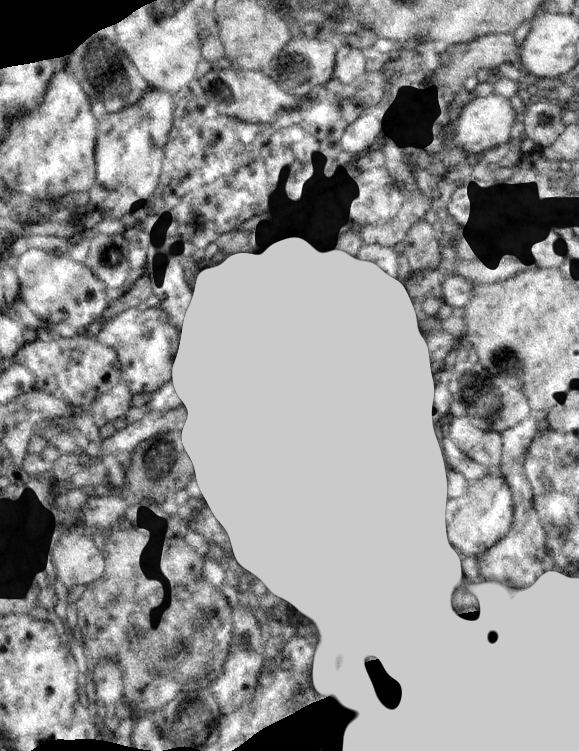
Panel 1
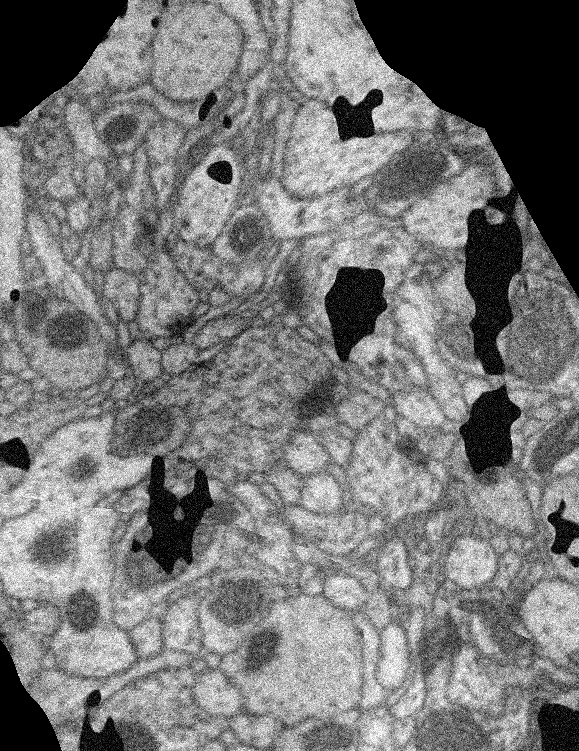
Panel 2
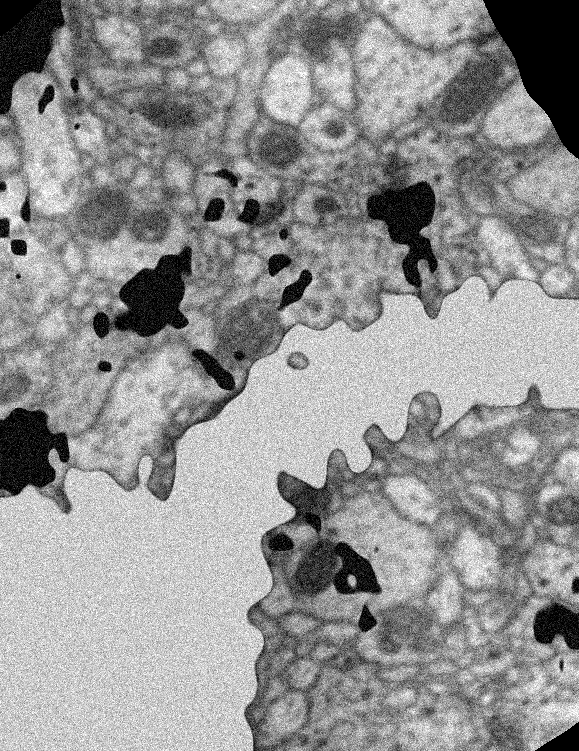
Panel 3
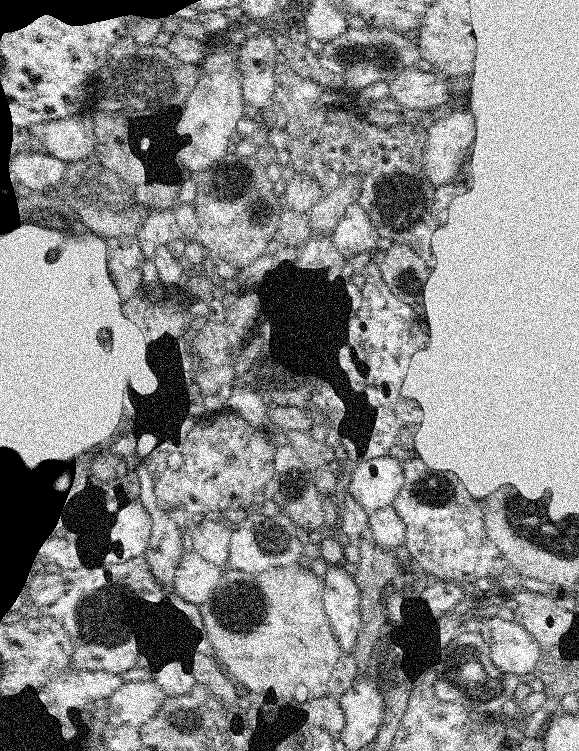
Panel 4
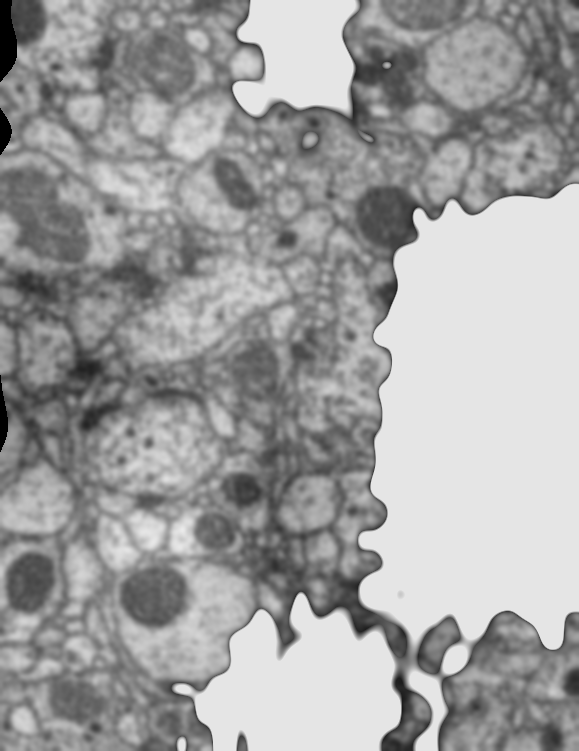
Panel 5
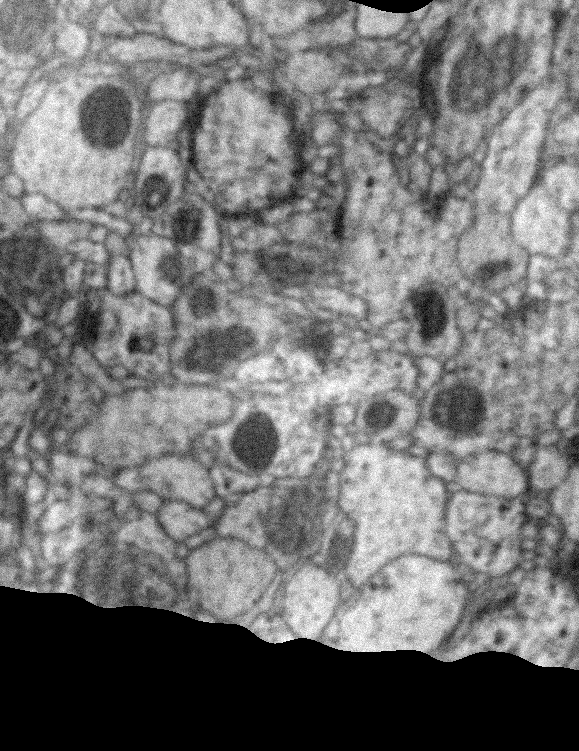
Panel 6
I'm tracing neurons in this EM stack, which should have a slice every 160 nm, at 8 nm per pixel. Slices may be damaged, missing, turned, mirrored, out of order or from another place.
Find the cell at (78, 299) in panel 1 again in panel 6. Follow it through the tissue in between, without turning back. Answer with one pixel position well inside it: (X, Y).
(491, 474)

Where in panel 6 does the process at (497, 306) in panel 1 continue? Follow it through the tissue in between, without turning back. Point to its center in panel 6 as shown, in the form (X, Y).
(78, 150)

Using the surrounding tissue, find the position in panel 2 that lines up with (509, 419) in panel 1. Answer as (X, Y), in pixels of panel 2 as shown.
(209, 646)

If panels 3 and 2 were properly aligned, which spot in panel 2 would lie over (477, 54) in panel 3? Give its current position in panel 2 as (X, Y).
(406, 152)

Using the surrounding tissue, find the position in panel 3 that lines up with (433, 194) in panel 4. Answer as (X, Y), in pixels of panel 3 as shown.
(301, 126)

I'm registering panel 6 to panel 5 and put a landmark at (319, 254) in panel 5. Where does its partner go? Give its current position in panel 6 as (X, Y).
(423, 348)

